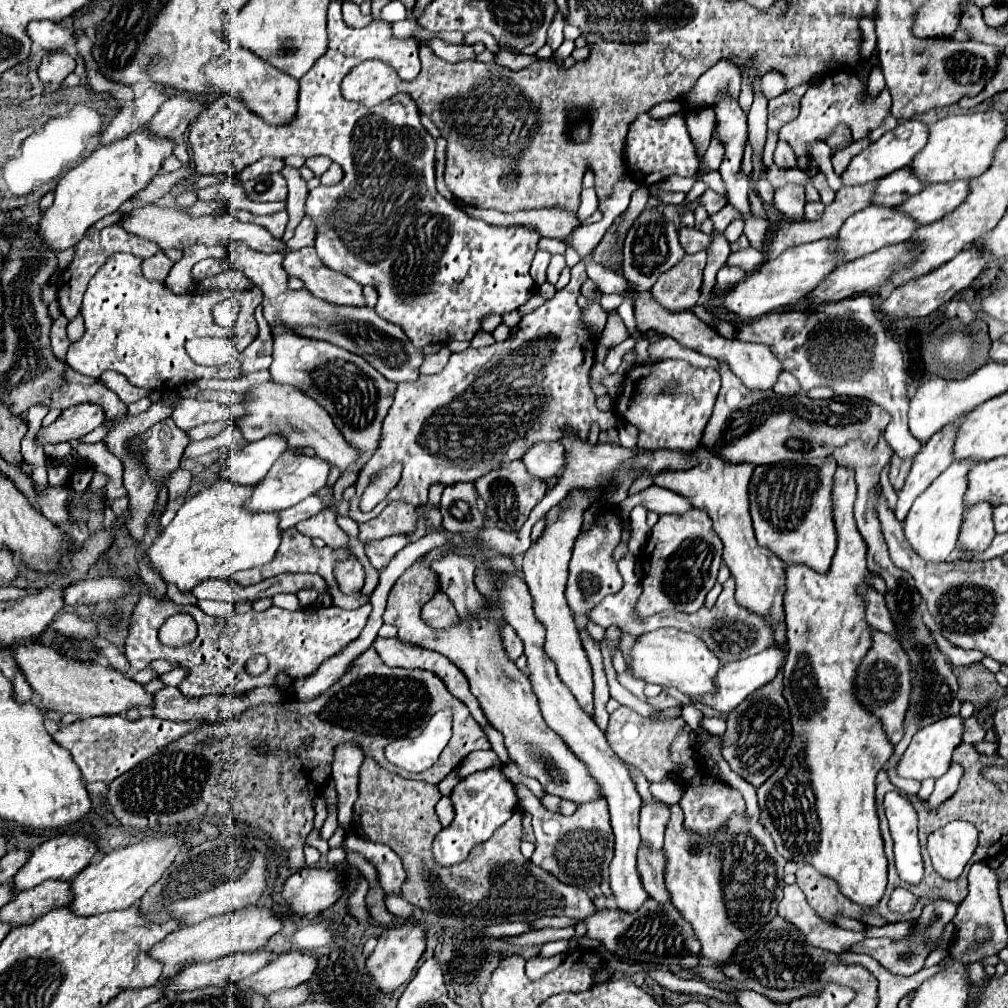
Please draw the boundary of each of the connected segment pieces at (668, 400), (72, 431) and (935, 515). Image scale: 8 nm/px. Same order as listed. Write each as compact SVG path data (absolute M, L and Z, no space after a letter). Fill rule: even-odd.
M663 360L647 366L635 366L625 376L615 410L639 428L637 446L641 450L693 450L693 446L701 442L701 434L713 412L719 386L721 376L717 370L695 368L685 360ZM669 382L675 382L677 390L669 390Z
M91 402L77 404L63 410L49 428L39 430L37 442L43 446L45 442L69 442L75 438L83 438L103 422L105 412L101 410L101 406L93 406Z
M965 460L965 462L953 462L945 472L939 474L939 478L913 502L907 518L905 518L905 538L911 544L911 548L929 562L943 562L951 556L951 552L957 546L963 512L965 512L965 490L969 488L967 476L969 468L973 468L977 462Z

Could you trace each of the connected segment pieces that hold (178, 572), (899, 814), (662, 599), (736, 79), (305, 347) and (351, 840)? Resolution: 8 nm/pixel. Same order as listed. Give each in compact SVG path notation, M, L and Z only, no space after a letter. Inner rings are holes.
M217 480L209 488L199 494L187 498L173 522L163 530L163 536L157 538L149 548L147 556L153 562L155 570L161 574L165 582L177 584L181 590L191 590L195 584L207 578L229 578L239 570L247 570L253 566L263 566L275 558L275 552L281 544L281 528L279 528L279 512L263 512L253 514L245 510L245 502L253 496L257 486L237 486L235 482Z
M899 792L885 794L885 814L889 820L889 830L893 838L895 866L897 874L907 884L919 884L923 880L923 858L917 838L917 816L909 802L905 808L905 798Z
M689 510L683 516L659 516L659 522L651 530L653 550L647 558L647 568L643 574L643 592L635 604L637 618L645 620L657 612L677 610L677 612L697 612L703 606L707 592L713 588L723 544L715 534L709 516L703 510Z
M726 60L717 62L697 80L693 90L686 95L689 106L713 106L722 93L738 99L741 91L739 68Z
M283 326L273 328L273 338L271 380L291 384L319 402L331 414L335 426L345 434L345 440L361 450L361 462L367 462L381 440L381 426L393 402L397 384L381 376L379 370L373 370L361 356L335 344L301 338Z
M349 832L343 840L343 850L361 854L367 862L371 862L377 868L377 884L379 888L383 888L385 898L395 892L401 892L406 874L401 866L401 858L389 846L367 842L359 838L355 832Z

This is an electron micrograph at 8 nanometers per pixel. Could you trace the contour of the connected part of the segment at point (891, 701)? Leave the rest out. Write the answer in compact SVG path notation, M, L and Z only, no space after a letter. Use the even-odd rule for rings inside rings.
M873 630L873 646L863 658L857 672L857 698L871 710L877 718L881 718L887 738L897 744L903 736L903 720L909 708L909 694L913 690L913 668L909 666L909 656L901 650L901 644L885 634Z

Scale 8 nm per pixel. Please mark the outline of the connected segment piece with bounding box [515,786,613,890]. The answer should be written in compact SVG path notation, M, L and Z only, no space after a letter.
M515 786L515 790L519 796L519 806L527 808L527 812L533 814L537 848L531 856L531 862L553 874L557 880L567 882L569 886L577 886L581 890L599 886L605 880L605 874L613 860L613 832L609 826L609 810L605 806L605 798L589 804L579 804L573 816L561 816L545 810L527 786Z

